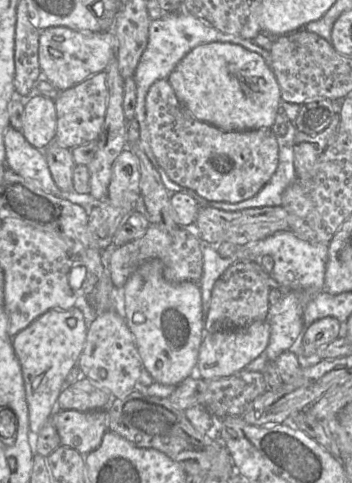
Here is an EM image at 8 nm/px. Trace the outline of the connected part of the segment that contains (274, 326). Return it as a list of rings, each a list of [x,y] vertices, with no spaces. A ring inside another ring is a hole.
[[[281,231],[263,240],[247,243],[245,247],[255,256],[271,256],[274,261],[272,278],[279,284],[283,293],[281,300],[270,304],[265,321],[270,326],[268,346],[261,355],[273,362],[281,353],[290,351],[304,330],[303,314],[307,304],[323,292],[328,243],[302,240],[291,231]]]

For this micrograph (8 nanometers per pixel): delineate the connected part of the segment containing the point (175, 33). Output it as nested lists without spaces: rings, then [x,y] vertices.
[[[181,9],[179,12],[166,13],[160,19],[151,20],[149,24],[148,43],[144,52],[141,55],[139,63],[134,73],[136,82],[136,107],[135,119],[139,124],[139,141],[136,145],[146,154],[153,166],[159,166],[155,158],[147,148],[148,137],[146,133],[147,119],[146,119],[146,96],[151,85],[160,79],[167,79],[169,74],[174,70],[179,61],[194,47],[200,44],[209,42],[229,42],[239,44],[250,51],[260,54],[270,66],[270,52],[254,42],[241,38],[233,34],[224,33],[208,21],[201,19],[191,13]]]

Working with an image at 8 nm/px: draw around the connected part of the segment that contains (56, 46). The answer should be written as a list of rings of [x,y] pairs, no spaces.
[[[63,26],[40,30],[38,58],[42,77],[60,91],[69,89],[105,71],[117,49],[118,40],[113,31],[77,31]]]

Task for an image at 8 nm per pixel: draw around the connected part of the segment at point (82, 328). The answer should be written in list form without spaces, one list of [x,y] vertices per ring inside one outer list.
[[[80,308],[53,309],[12,337],[14,352],[22,368],[31,432],[38,434],[54,414],[66,378],[83,351],[87,329],[88,323]]]

